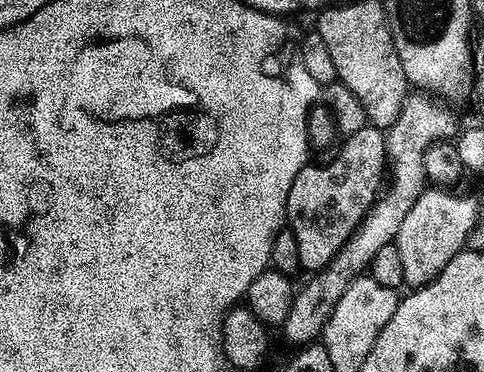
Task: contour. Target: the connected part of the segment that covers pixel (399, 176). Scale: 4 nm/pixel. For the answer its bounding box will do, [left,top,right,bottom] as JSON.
[282,90,462,346]

